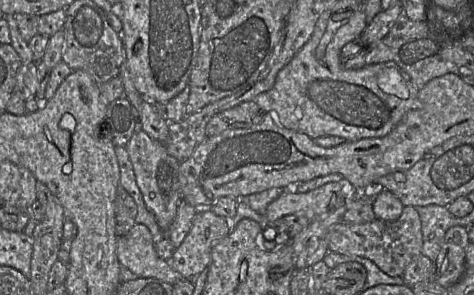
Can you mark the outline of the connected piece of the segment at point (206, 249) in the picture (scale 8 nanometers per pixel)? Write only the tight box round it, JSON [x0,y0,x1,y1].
[170,208,229,279]

